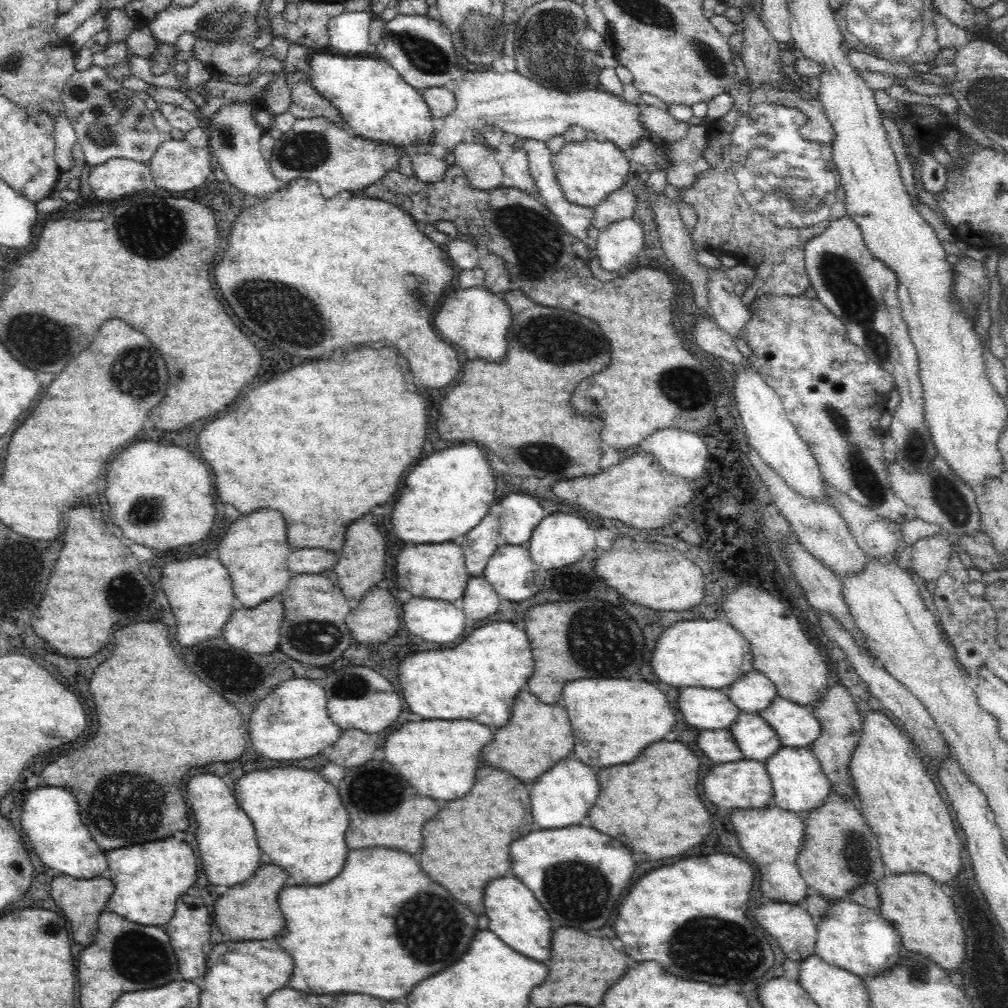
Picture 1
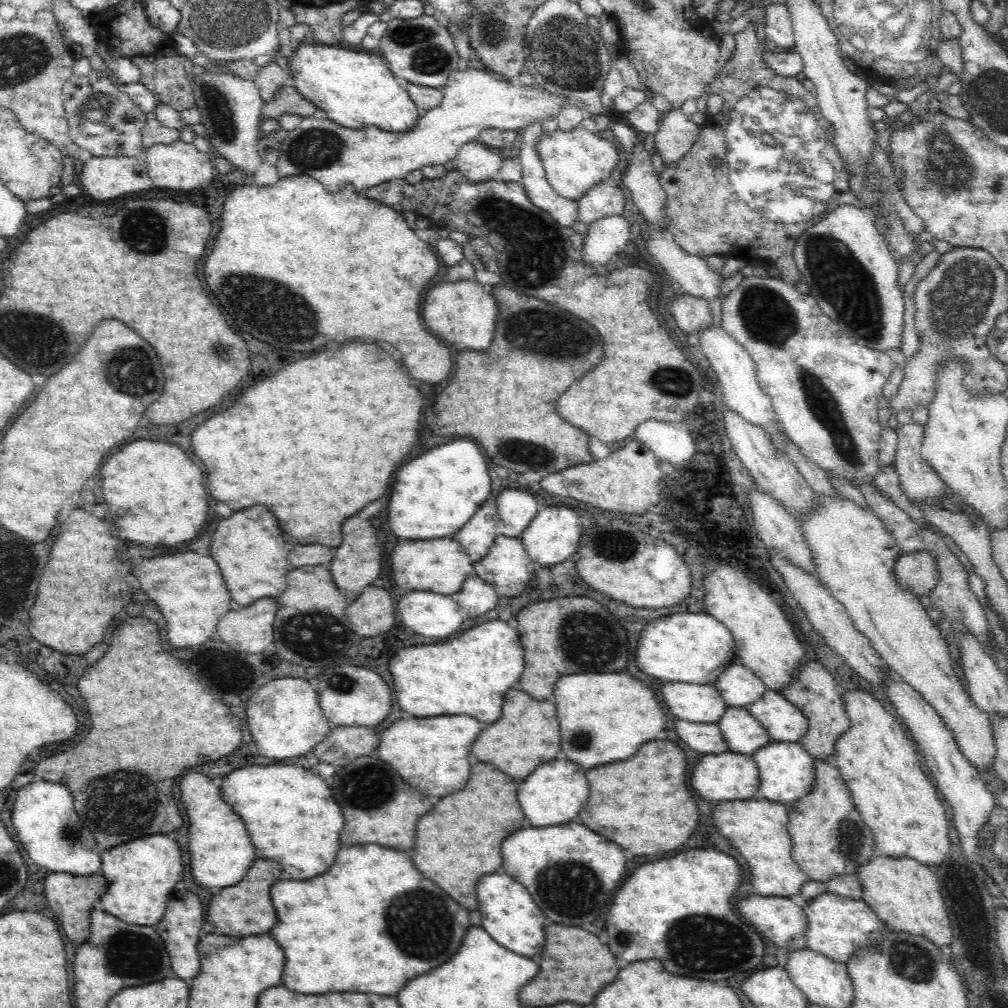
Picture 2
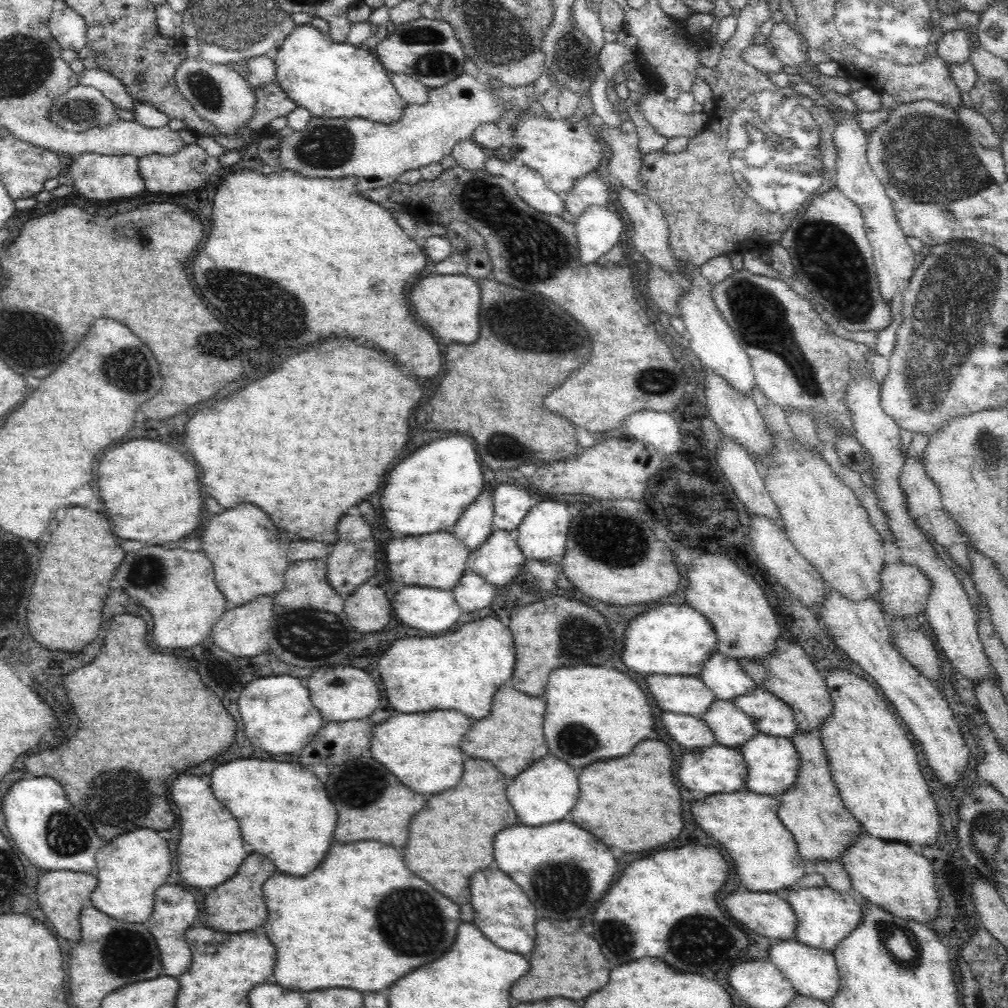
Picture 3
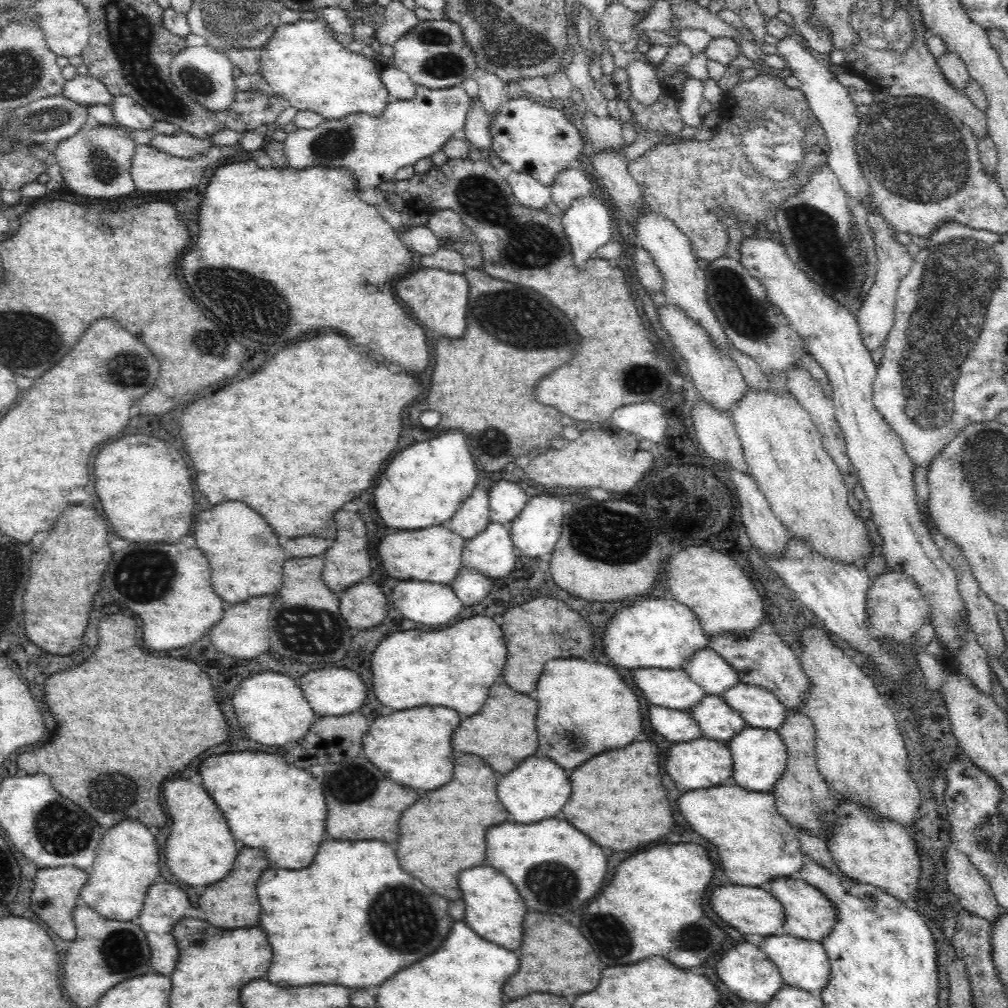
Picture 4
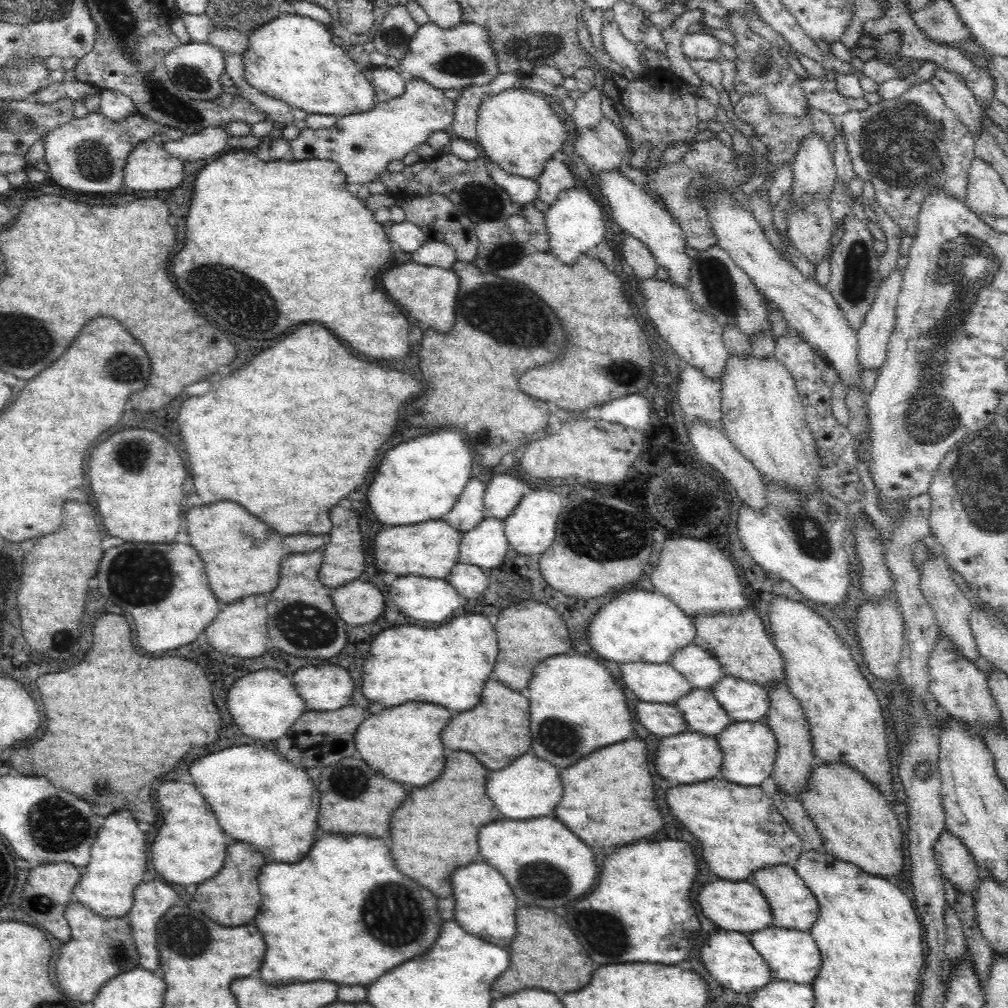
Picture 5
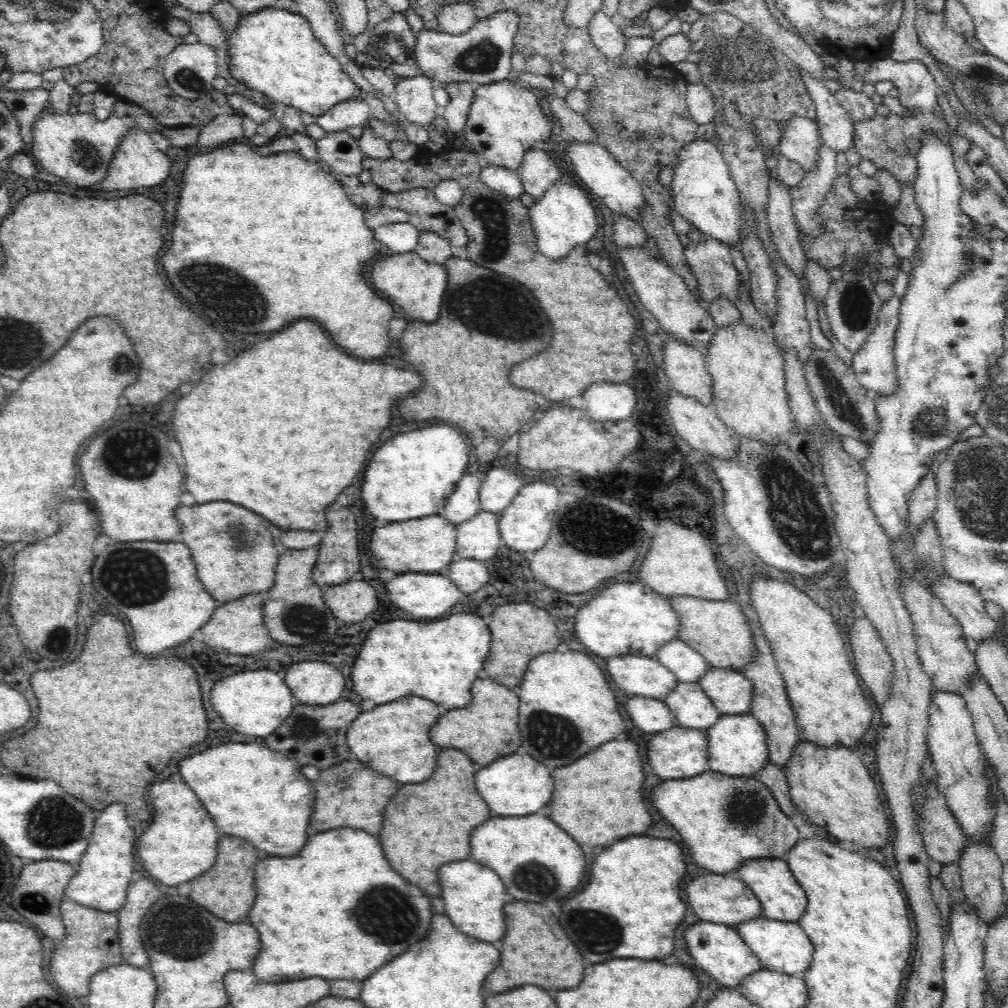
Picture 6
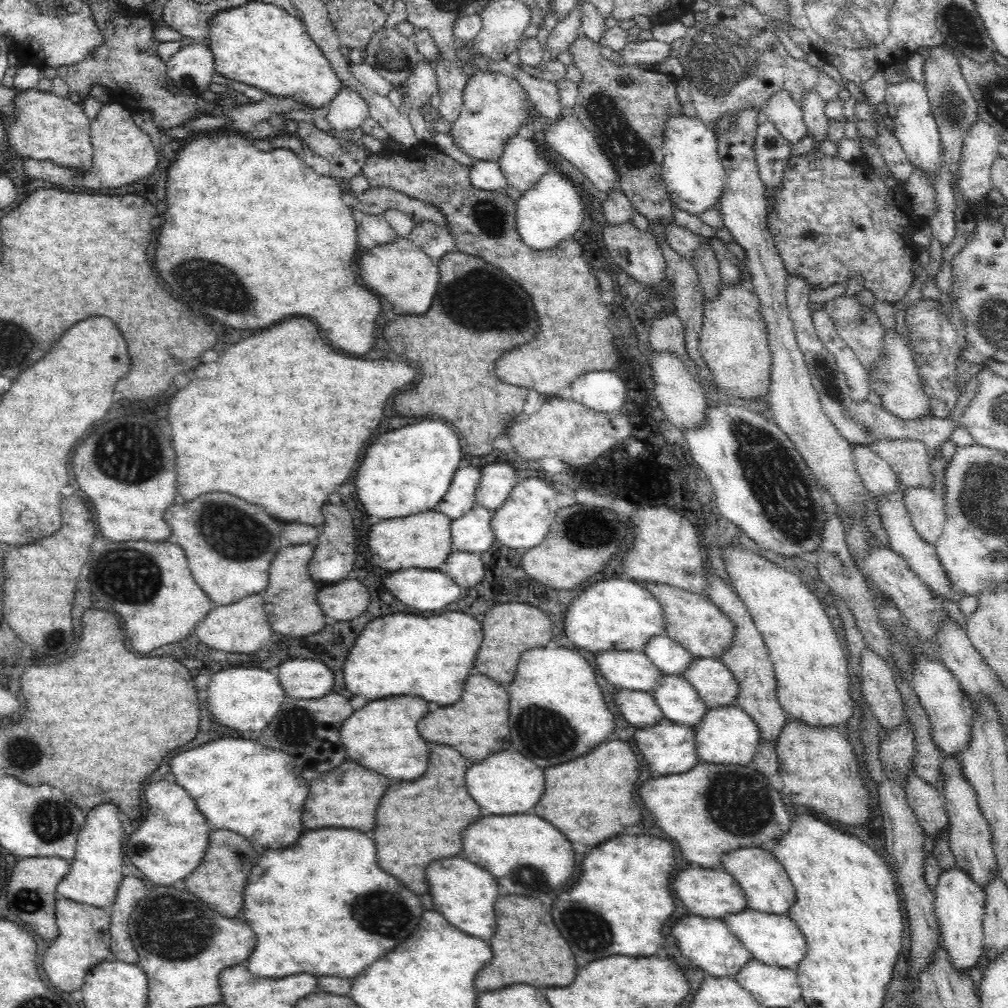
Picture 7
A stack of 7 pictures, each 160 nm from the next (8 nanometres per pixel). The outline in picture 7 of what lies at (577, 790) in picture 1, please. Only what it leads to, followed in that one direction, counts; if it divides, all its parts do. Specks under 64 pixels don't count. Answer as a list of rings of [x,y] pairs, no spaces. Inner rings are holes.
[[[502,750],[466,770],[466,788],[488,814],[524,814],[540,800],[544,792],[544,776],[542,770],[522,754]]]

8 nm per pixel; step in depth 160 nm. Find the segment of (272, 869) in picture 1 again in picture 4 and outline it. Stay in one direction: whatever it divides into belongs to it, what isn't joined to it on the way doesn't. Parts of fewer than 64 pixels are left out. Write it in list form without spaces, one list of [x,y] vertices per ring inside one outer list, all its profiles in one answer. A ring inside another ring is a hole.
[[[242,848],[238,852],[238,858],[234,860],[234,868],[222,882],[216,882],[214,886],[208,885],[200,896],[200,908],[206,914],[206,920],[218,928],[234,930],[234,928],[246,928],[256,926],[260,918],[260,906],[256,898],[256,882],[262,874],[262,870],[268,870],[270,862],[262,850],[256,848]]]

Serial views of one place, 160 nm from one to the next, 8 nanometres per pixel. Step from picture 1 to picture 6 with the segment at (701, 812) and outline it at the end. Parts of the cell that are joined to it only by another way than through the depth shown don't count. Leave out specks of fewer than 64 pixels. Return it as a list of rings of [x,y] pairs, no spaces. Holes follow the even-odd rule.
[[[612,740],[602,748],[586,754],[578,762],[552,772],[554,794],[550,806],[538,814],[554,820],[578,844],[612,846],[620,838],[642,834],[650,826],[650,814],[642,804],[642,760],[638,748],[630,740]]]

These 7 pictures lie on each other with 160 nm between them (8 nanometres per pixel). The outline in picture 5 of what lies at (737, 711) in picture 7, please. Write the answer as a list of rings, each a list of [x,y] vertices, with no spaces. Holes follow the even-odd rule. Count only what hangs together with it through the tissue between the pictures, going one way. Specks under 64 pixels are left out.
[[[730,721],[729,726],[716,736],[722,751],[719,776],[742,786],[758,786],[771,776],[773,764],[777,757],[778,745],[773,731],[764,721]]]

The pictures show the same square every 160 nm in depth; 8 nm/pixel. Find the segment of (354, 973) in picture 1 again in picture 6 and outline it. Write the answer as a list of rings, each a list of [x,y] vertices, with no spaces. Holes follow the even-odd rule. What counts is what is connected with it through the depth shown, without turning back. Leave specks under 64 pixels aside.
[[[328,830],[310,836],[304,850],[292,858],[266,858],[254,868],[258,898],[250,910],[250,924],[258,930],[262,950],[252,966],[254,974],[272,984],[320,976],[326,980],[366,980],[382,964],[394,960],[408,946],[422,940],[432,910],[426,894],[396,874],[382,854],[380,840],[364,830]]]

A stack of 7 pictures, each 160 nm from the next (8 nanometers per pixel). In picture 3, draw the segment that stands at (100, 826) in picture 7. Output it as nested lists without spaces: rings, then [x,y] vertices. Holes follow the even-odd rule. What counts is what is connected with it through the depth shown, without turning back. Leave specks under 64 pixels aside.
[[[138,828],[106,842],[96,854],[94,875],[97,885],[89,904],[109,917],[127,923],[146,923],[153,913],[154,890],[162,886],[170,874],[170,850],[154,830]]]

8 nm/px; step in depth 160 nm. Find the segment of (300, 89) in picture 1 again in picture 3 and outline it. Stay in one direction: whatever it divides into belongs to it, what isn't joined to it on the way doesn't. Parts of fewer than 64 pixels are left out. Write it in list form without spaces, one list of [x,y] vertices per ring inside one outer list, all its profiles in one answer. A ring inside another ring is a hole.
[[[276,83],[260,84],[252,87],[256,104],[252,116],[246,122],[246,128],[258,132],[259,129],[270,124],[274,118],[292,112],[297,103],[288,98]]]

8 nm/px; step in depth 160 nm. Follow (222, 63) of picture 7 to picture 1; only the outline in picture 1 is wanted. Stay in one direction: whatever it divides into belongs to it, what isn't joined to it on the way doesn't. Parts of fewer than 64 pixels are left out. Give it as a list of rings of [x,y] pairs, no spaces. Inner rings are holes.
[[[311,53],[308,60],[308,83],[332,103],[350,132],[384,145],[408,149],[429,144],[434,132],[429,106],[388,61],[326,53]]]

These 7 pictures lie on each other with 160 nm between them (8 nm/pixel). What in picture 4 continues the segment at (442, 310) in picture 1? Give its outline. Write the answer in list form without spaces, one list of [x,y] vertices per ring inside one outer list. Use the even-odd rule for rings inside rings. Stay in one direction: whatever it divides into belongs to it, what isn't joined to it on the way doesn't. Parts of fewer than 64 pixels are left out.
[[[420,268],[414,274],[394,284],[396,294],[406,302],[408,310],[420,324],[432,330],[434,336],[460,338],[465,333],[466,304],[468,304],[469,282],[460,272],[446,272],[440,268]]]

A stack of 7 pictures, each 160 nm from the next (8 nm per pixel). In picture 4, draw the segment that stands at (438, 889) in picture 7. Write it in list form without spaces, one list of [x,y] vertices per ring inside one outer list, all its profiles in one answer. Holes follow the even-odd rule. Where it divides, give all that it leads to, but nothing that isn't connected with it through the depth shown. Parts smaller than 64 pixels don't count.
[[[476,866],[464,870],[458,876],[458,886],[462,890],[462,898],[465,902],[463,921],[470,929],[478,936],[502,948],[508,950],[518,948],[522,942],[522,918],[526,914],[526,908],[518,890],[514,888],[514,884],[508,880],[508,877],[490,866]]]

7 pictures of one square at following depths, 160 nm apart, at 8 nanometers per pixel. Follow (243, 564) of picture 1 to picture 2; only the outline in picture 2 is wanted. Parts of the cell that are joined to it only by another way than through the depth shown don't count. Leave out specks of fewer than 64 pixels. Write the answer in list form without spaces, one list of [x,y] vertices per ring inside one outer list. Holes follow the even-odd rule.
[[[250,506],[218,522],[210,544],[210,556],[218,562],[230,596],[240,606],[248,606],[258,598],[280,596],[282,590],[286,590],[286,574],[292,566],[286,558],[288,550],[284,548],[282,530],[266,506]]]

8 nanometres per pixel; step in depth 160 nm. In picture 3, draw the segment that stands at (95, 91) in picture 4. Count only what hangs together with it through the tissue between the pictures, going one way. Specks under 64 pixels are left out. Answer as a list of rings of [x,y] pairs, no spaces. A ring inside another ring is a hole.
[[[84,69],[78,76],[77,84],[100,91],[116,108],[130,110],[136,101],[124,91],[124,85],[120,85],[116,77],[100,69]]]

